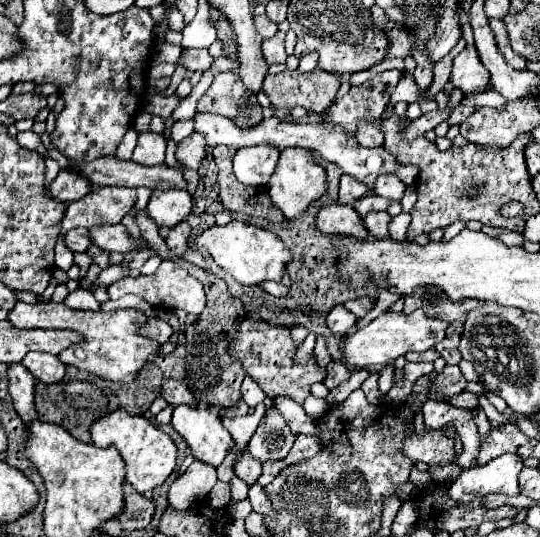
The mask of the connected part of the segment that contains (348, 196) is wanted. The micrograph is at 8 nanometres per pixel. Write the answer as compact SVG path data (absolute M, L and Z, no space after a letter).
M342 175L340 179L340 205L352 205L356 199L368 195L368 185L360 183L358 179L352 179L350 175Z

